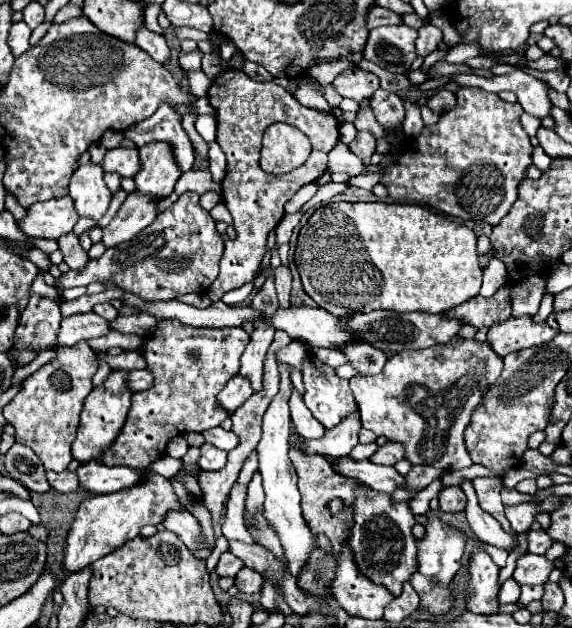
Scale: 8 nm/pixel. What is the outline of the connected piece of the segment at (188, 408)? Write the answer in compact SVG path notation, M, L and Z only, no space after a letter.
M161 321L153 335L145 339L147 371L153 373L153 387L137 391L117 441L103 455L107 467L126 466L146 469L161 453L166 452L167 441L181 433L205 431L221 425L229 413L217 403L219 391L237 375L241 355L249 343L249 333L243 327L223 329L197 329L177 321Z

